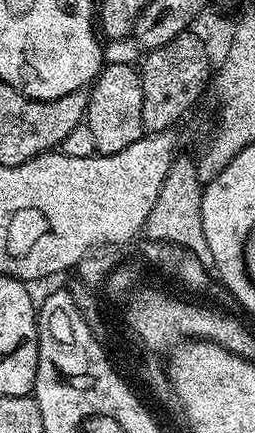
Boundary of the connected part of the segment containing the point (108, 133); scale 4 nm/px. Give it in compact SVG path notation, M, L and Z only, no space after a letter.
M114 61L105 66L98 74L86 103L84 124L92 131L96 139L96 150L99 154L124 151L124 147L132 147L136 139L144 135L142 120L144 119L144 87L142 75L137 68L125 65L122 61Z

